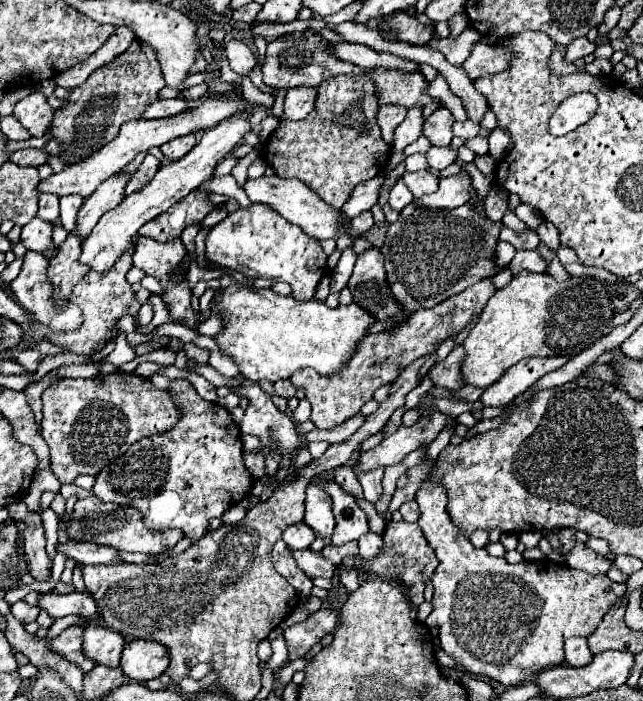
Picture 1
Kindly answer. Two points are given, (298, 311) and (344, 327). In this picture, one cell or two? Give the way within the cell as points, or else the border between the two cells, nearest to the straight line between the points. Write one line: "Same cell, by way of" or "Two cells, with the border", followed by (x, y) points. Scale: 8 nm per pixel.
Same cell, by way of (320, 322)

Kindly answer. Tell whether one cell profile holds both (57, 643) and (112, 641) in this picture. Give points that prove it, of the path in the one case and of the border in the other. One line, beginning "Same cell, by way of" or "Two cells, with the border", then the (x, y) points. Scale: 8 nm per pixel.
Two cells, with the border (85, 627), (83, 635), (83, 651), (88, 658), (93, 658), (97, 662), (97, 664)

